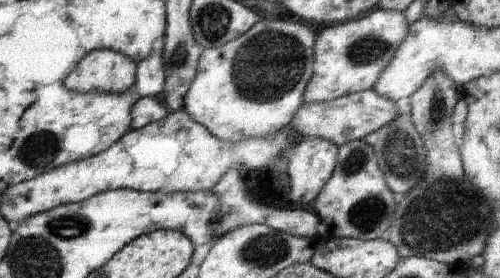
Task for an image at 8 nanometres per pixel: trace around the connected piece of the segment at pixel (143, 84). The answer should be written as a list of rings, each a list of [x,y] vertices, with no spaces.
[[[165,37],[158,38],[152,48],[152,54],[146,60],[137,63],[135,83],[132,89],[142,98],[154,98],[164,90],[164,80],[166,80],[165,60],[163,59],[164,42]]]

